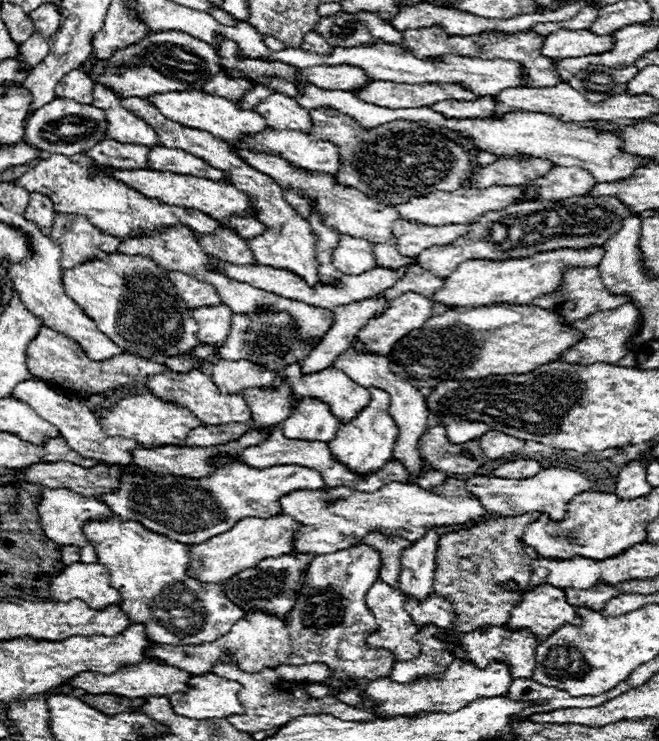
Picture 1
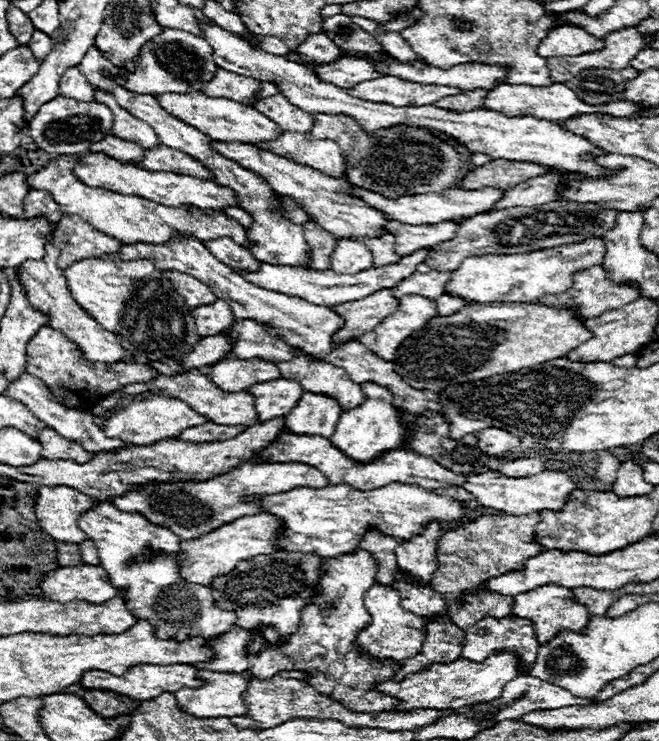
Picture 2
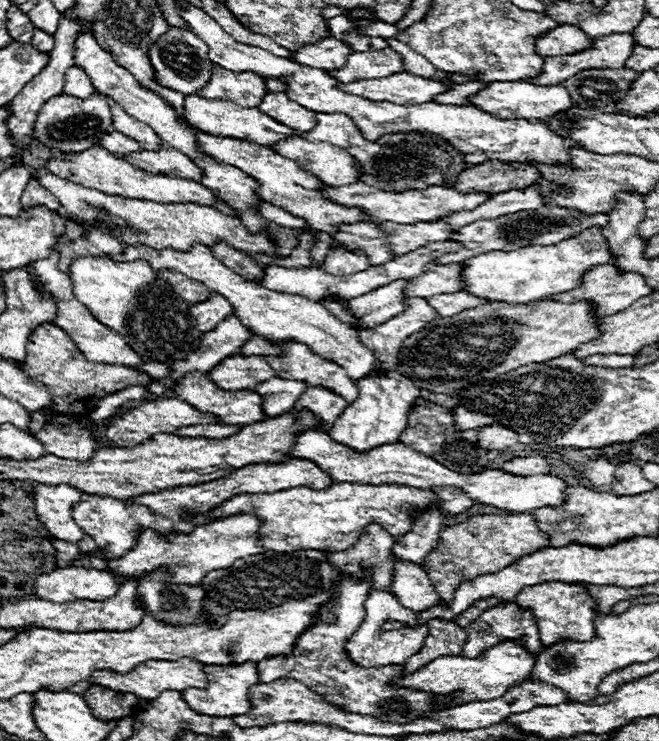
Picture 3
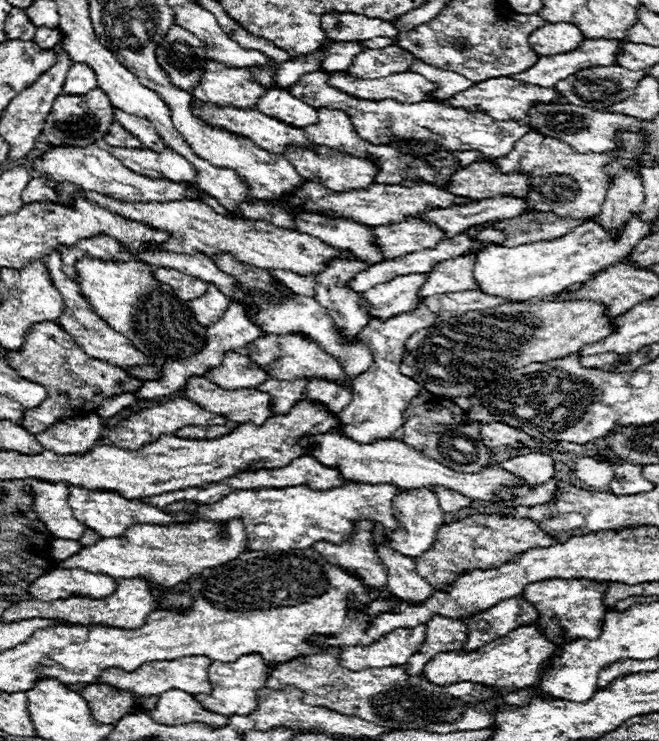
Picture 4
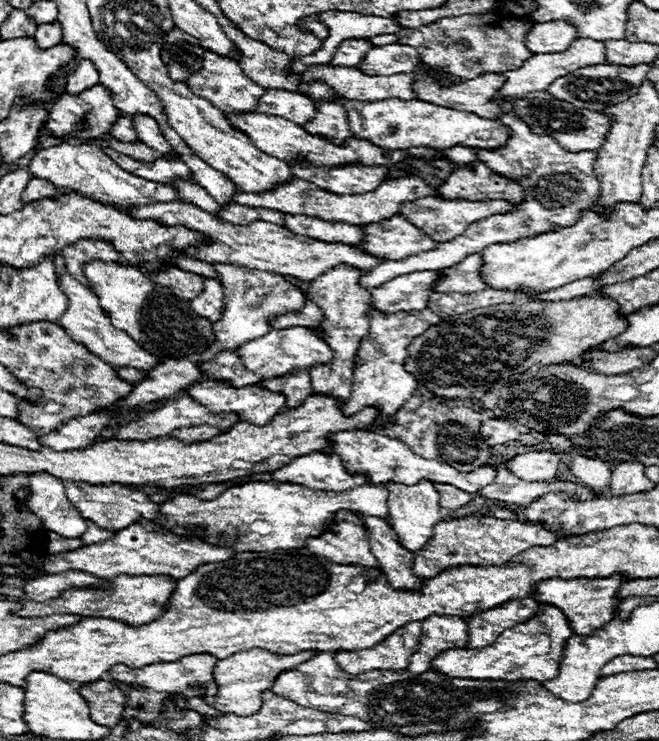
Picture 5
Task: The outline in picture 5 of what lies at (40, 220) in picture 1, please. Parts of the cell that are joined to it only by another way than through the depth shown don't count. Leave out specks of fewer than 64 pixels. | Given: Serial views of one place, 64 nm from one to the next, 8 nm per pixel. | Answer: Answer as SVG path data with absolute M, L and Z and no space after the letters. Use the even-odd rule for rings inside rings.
M32 178L22 194L22 202L34 202L34 200L42 200L42 198L56 198L58 196L58 188L52 186L48 180L42 178Z

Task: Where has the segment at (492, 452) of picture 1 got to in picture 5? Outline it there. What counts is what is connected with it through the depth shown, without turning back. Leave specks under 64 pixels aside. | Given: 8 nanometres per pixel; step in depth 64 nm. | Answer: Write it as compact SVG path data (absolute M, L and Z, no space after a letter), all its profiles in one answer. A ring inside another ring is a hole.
M504 418L486 420L480 428L480 434L482 434L486 446L490 446L490 448L498 446L498 444L508 444L508 442L520 438L514 424L510 420L504 420Z

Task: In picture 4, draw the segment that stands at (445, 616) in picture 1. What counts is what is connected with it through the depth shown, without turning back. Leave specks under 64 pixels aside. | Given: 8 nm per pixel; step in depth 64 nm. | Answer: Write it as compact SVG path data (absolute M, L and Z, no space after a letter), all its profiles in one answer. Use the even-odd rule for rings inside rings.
M380 546L378 556L382 558L382 562L386 562L388 590L392 596L404 602L420 604L434 594L434 588L426 582L426 578L416 572L416 564L412 558L398 554L390 546Z

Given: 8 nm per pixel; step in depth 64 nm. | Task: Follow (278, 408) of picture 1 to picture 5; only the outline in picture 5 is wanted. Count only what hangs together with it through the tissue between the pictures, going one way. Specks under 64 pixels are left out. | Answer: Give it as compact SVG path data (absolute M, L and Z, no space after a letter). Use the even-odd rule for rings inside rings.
M300 370L298 374L290 374L290 378L264 380L262 386L270 392L282 394L286 398L286 408L296 408L310 394L310 374L306 370Z

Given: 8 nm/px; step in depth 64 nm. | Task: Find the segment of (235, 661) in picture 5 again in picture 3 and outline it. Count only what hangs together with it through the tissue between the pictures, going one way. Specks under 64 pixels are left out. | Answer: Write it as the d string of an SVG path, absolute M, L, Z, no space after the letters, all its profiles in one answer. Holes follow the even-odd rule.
M244 662L240 666L204 666L206 678L208 678L208 688L189 688L182 690L182 700L198 714L208 714L208 716L242 716L250 712L250 702L248 702L248 690L250 686L258 684L258 674L256 674L256 664L254 662Z

